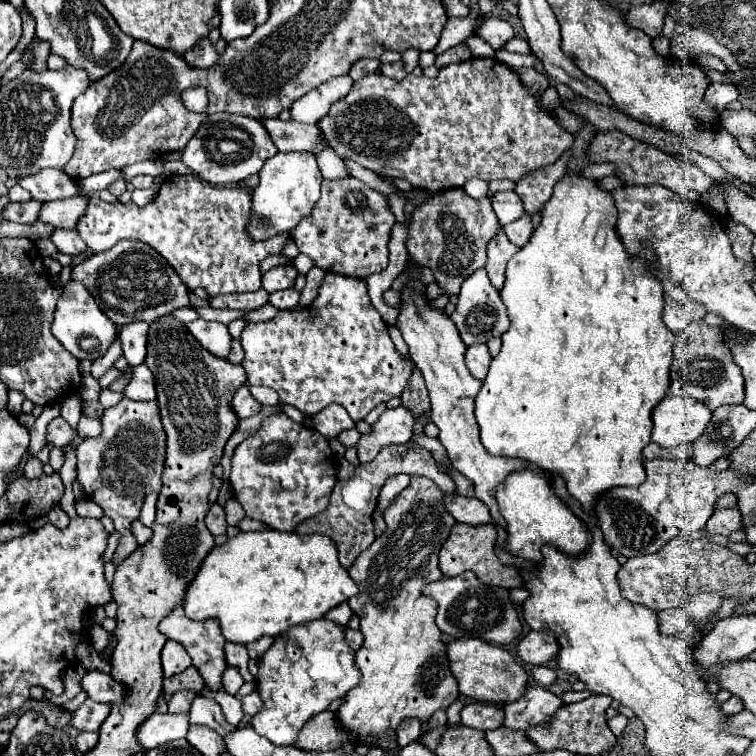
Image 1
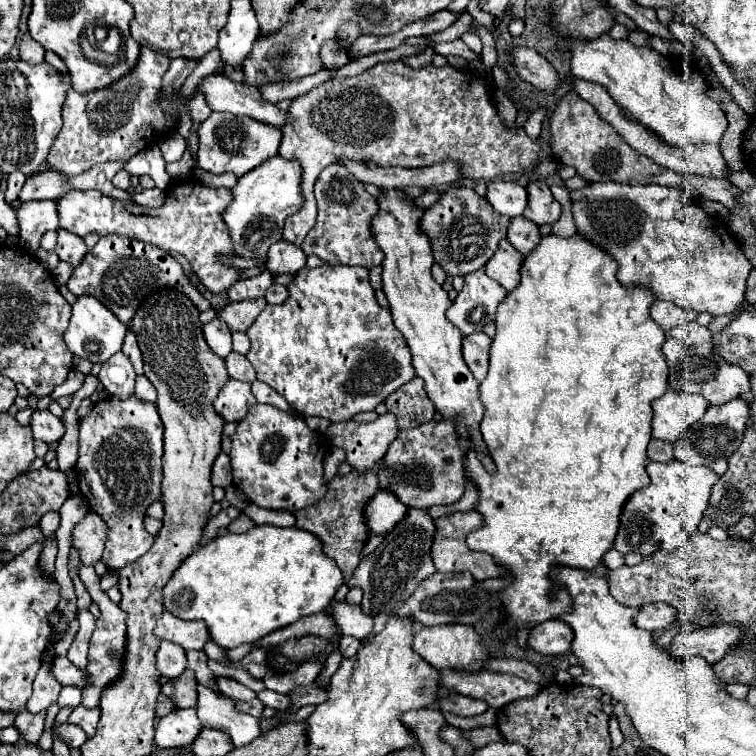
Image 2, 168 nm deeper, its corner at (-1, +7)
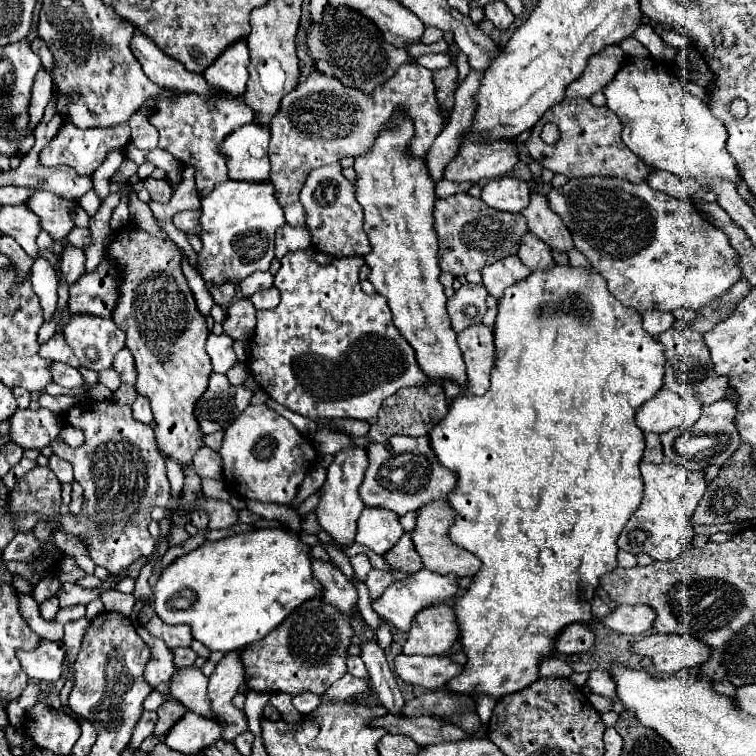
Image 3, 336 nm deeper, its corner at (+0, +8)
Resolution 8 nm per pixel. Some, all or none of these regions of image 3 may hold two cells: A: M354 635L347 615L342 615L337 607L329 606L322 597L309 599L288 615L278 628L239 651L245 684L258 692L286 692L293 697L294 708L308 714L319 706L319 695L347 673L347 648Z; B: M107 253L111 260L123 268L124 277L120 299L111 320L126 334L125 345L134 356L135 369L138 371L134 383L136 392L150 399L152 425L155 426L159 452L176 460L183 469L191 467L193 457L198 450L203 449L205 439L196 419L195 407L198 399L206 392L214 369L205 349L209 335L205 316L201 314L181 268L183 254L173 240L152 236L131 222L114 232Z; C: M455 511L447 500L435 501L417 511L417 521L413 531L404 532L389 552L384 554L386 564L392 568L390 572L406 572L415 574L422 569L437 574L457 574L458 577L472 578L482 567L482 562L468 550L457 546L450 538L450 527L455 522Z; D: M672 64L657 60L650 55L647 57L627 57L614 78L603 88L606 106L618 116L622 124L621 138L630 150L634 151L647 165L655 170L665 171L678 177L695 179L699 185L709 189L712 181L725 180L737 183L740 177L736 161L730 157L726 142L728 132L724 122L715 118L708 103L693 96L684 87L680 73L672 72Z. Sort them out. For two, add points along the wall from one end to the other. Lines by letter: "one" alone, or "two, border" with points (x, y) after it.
A: two, border (318, 695), (315, 692), (302, 692), (292, 696)
B: one
C: two, border (413, 531), (411, 539), (424, 568)
D: one

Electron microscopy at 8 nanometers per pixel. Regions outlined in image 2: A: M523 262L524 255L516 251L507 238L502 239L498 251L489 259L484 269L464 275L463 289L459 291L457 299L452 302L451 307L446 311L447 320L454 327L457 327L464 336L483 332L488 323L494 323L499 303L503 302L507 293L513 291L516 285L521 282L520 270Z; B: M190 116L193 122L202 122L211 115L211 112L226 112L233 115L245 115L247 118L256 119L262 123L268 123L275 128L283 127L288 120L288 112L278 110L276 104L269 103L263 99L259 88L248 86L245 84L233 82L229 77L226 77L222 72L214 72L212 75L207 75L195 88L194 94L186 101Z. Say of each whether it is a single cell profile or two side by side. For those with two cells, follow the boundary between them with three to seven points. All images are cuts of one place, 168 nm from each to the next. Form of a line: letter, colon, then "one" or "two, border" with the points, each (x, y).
A: two, border (484, 269), (484, 272), (507, 292)
B: two, border (198, 88), (203, 100), (210, 112)

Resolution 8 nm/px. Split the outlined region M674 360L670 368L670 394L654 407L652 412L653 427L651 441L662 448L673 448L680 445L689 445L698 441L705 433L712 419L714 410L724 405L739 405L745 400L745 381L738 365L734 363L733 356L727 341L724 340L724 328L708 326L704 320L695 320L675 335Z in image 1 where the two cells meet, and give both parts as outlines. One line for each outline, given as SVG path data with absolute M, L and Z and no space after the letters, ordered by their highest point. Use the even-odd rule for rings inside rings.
M695 320L675 335L674 360L670 368L670 394L676 396L690 396L706 403L711 411L724 405L739 405L745 400L745 381L738 365L734 363L733 356L727 341L724 340L724 328L708 326L704 320Z
M666 396L654 407L651 441L662 448L698 441L712 419L706 403L690 396Z

